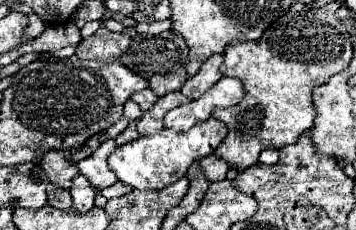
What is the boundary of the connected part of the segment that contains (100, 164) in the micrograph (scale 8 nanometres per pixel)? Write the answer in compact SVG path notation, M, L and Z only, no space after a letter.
M113 139L103 141L101 147L99 147L91 157L87 157L87 159L83 159L83 161L77 163L79 171L81 171L81 173L91 181L91 185L97 187L97 189L105 189L105 187L109 187L109 185L113 185L113 183L117 181L115 173L113 173L113 171L109 169L109 165L107 165L107 157L109 157L109 153L115 151L115 147L117 147L117 145L115 145Z

